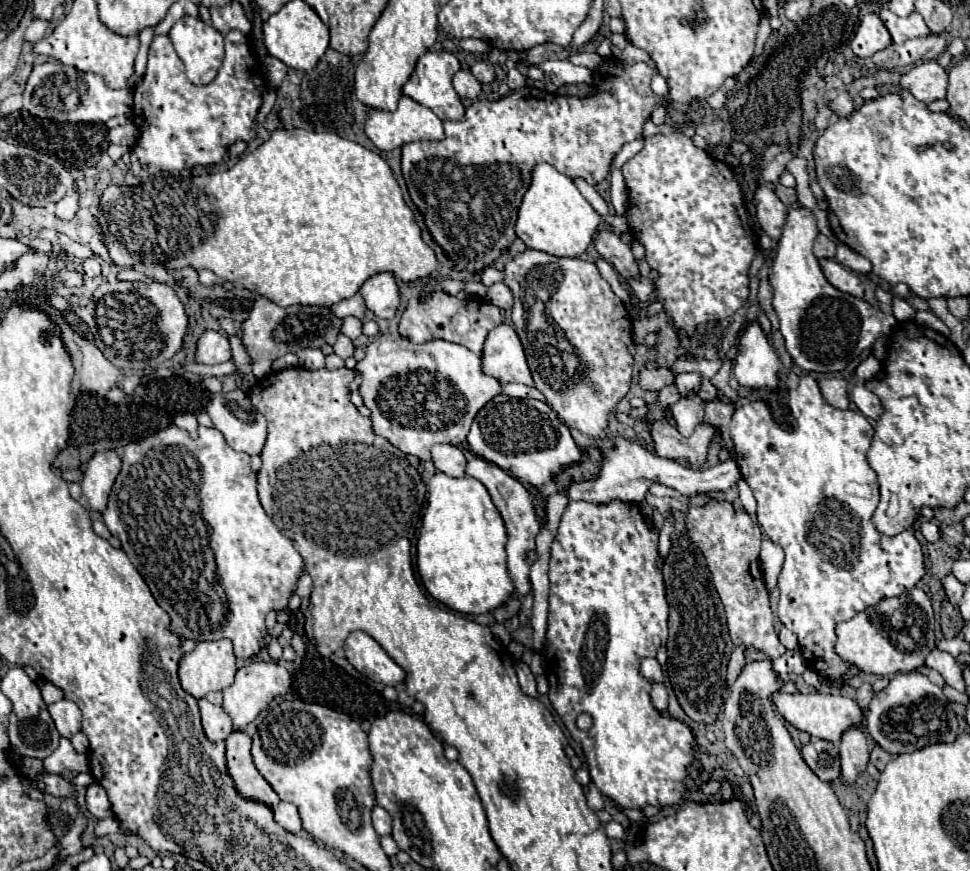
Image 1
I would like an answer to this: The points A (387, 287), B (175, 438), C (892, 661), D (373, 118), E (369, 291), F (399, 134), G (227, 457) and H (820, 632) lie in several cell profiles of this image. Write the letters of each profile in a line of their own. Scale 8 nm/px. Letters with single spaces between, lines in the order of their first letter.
A E
B G
C
D F
H

